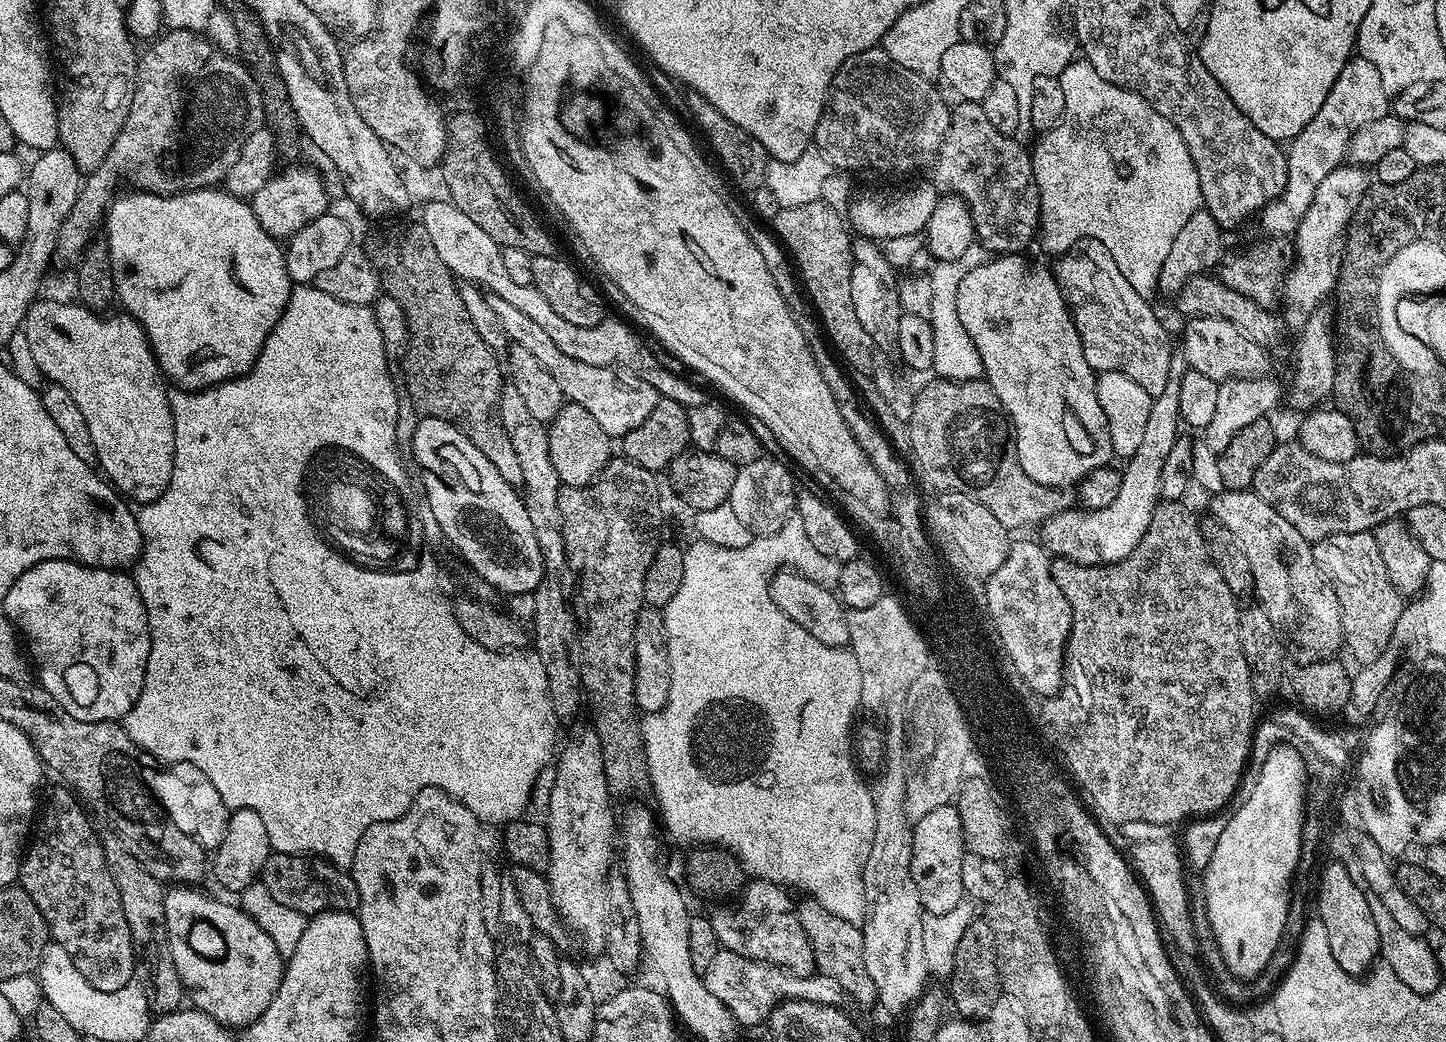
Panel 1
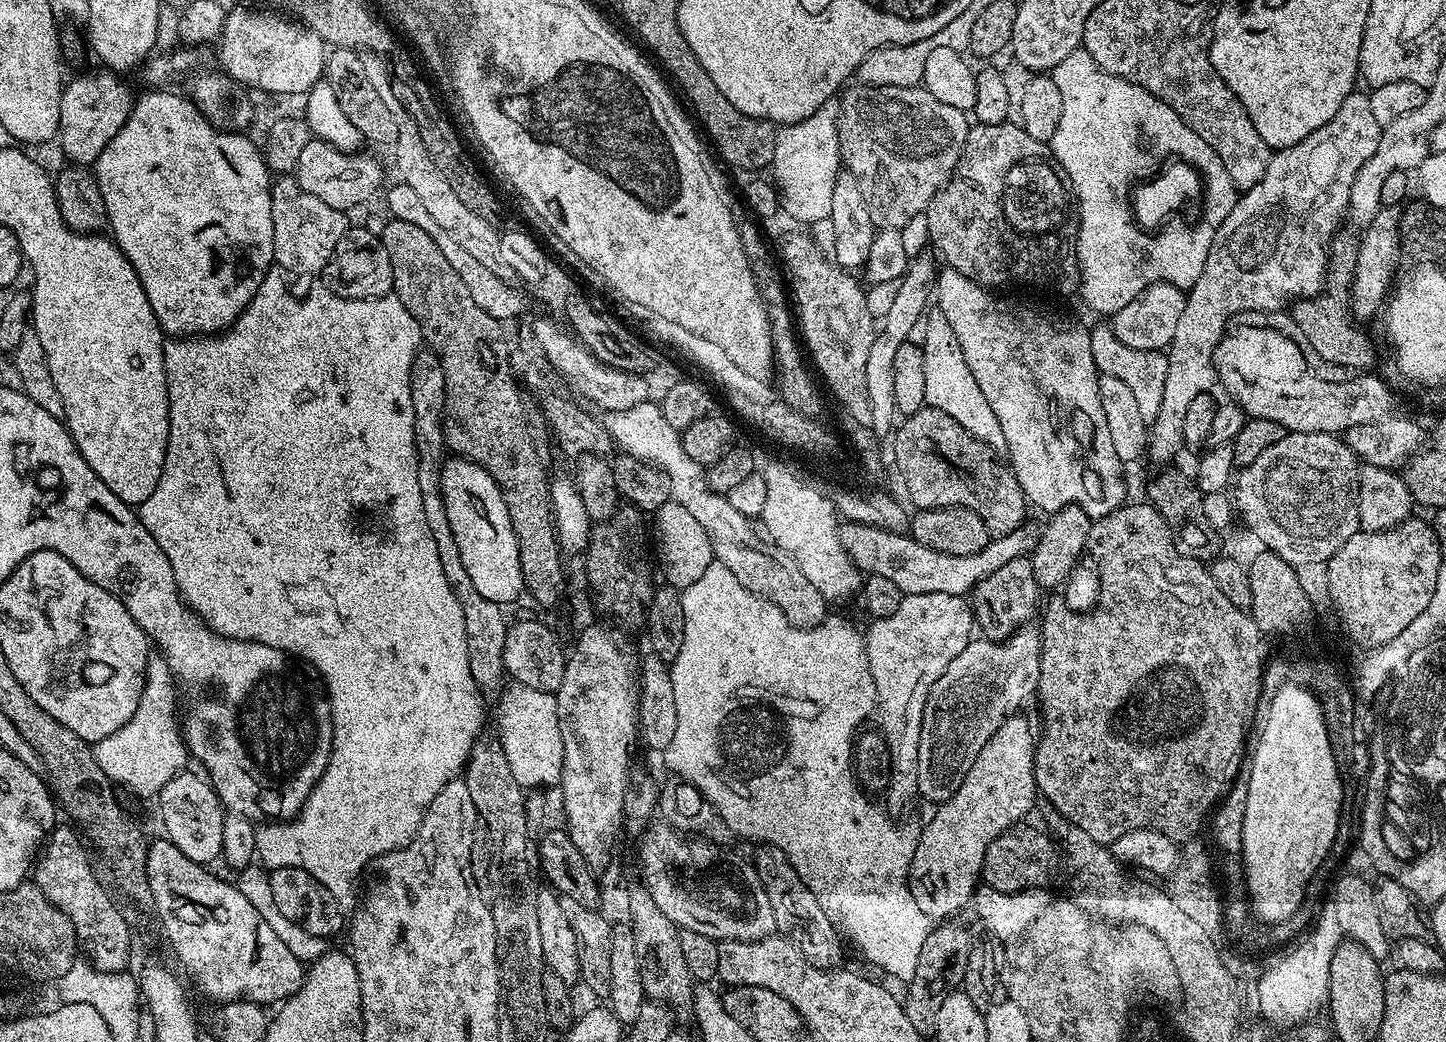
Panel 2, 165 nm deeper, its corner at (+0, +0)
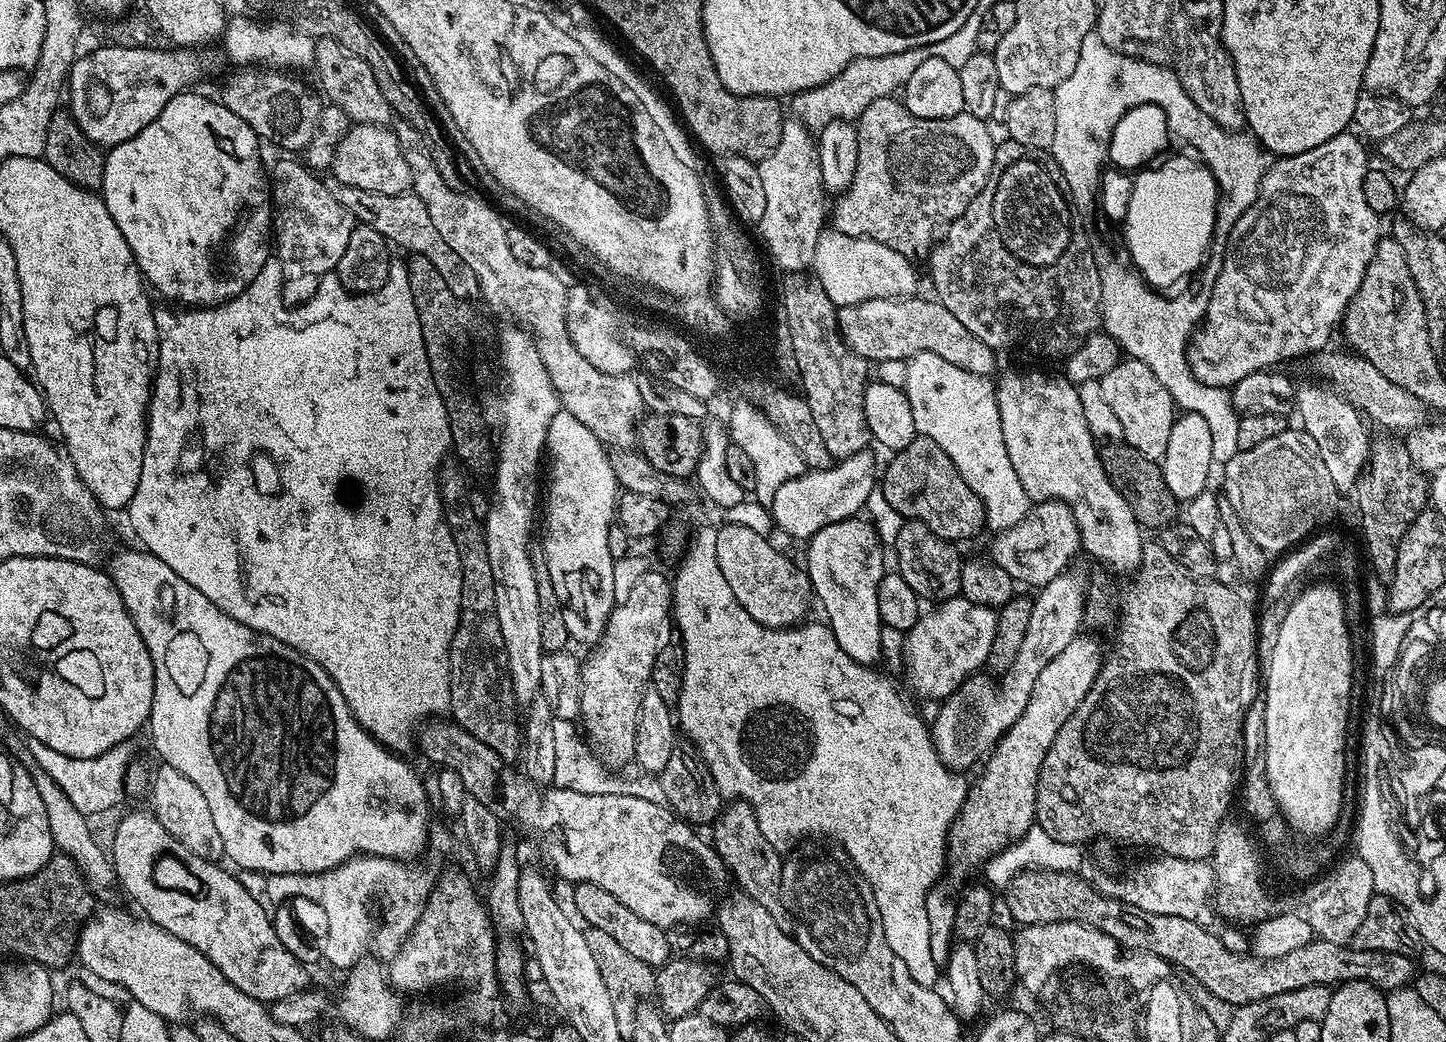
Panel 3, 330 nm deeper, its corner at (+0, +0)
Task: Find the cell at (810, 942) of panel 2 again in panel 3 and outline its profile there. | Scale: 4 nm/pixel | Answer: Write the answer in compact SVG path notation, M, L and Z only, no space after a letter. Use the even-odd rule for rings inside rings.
M733 799L725 803L720 809L720 817L710 825L710 843L720 855L721 865L732 871L732 876L737 880L739 891L744 895L754 898L768 909L775 909L778 904L778 893L780 891L780 875L782 874L781 849L770 846L766 842L766 834L756 821L756 812L745 800Z

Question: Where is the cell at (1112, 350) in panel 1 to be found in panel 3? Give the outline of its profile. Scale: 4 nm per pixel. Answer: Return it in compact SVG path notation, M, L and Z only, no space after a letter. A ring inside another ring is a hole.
M1131 358L1121 359L1107 374L1100 379L1102 395L1114 409L1118 422L1122 425L1123 443L1128 444L1138 454L1160 462L1169 445L1170 430L1178 415L1176 403L1170 398L1170 390L1158 382L1158 377L1146 366L1146 362L1138 362Z

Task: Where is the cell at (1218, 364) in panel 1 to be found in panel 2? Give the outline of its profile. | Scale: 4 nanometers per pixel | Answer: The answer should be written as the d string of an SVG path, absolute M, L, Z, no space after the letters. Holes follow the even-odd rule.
M1239 325L1236 328L1234 335L1225 335L1215 347L1212 364L1215 366L1219 387L1224 388L1224 394L1235 401L1247 417L1267 418L1278 422L1288 432L1335 435L1347 432L1350 426L1383 420L1393 415L1392 407L1396 404L1396 396L1388 389L1390 384L1387 379L1379 380L1376 376L1368 376L1372 374L1360 374L1357 375L1360 376L1357 380L1346 378L1342 382L1328 382L1309 370L1298 346L1278 331L1248 325Z

